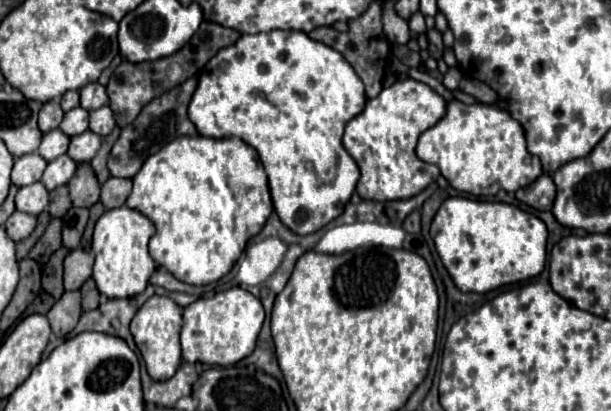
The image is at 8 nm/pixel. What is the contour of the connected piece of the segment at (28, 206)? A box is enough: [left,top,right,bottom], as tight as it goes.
[16,182,48,216]

